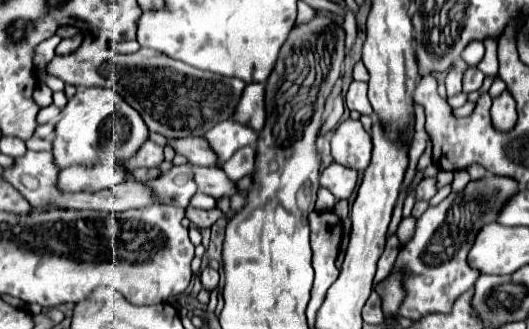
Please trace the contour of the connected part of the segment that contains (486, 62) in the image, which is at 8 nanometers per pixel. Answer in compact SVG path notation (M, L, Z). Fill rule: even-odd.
M493 38L485 39L485 55L481 64L477 65L477 69L482 71L485 76L495 76L497 74L497 68L499 68L499 62L497 62L497 42L493 42Z

